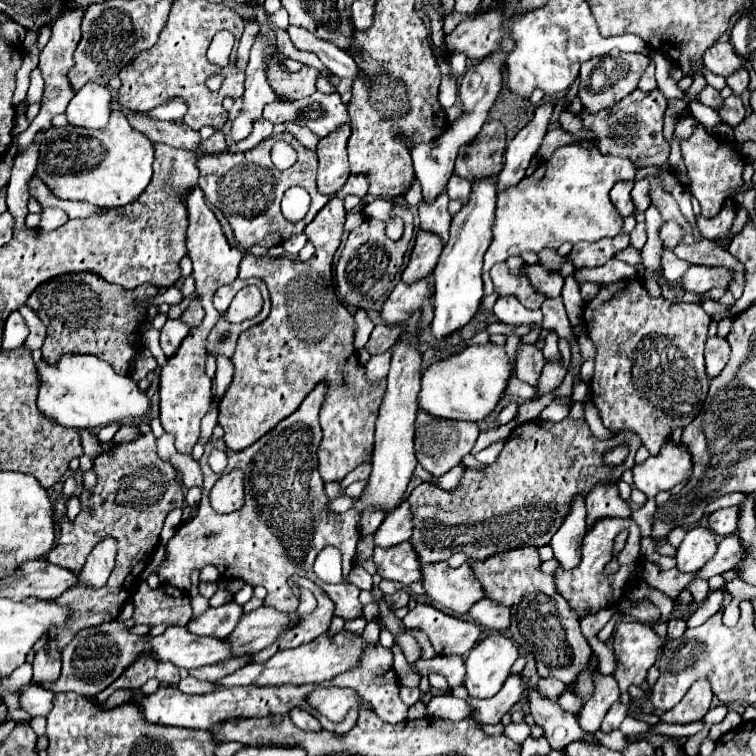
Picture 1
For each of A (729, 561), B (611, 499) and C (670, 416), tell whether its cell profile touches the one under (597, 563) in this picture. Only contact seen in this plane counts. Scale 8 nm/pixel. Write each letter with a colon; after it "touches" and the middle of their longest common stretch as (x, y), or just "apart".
A: apart
B: touches (608, 516)
C: apart

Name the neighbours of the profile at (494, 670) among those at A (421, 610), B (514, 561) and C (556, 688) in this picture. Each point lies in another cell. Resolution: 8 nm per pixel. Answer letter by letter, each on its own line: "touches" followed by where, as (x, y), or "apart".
A: touches (471, 648)
B: touches (514, 641)
C: apart

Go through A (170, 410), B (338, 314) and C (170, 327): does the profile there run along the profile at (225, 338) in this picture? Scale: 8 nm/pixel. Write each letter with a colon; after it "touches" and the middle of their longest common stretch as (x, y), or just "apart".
A: touches (208, 335)
B: touches (238, 337)
C: apart

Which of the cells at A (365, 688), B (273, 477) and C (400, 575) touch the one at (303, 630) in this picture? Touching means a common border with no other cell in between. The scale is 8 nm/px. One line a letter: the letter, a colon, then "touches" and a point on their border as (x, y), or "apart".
A: apart
B: touches (316, 584)
C: apart

